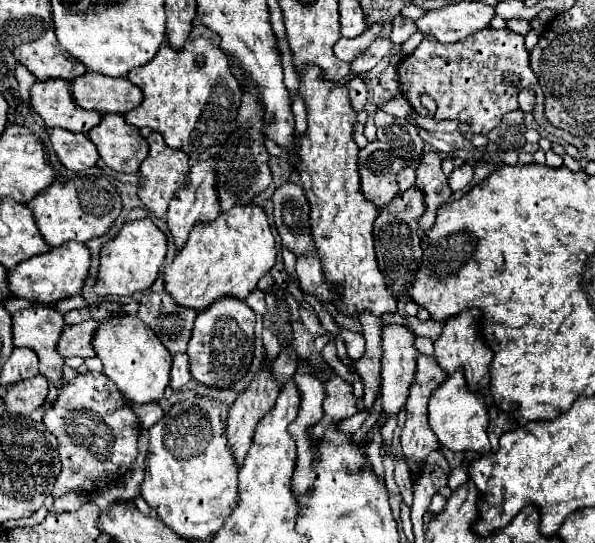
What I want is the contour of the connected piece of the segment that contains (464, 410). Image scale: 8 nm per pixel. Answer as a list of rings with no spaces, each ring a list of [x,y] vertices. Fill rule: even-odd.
[[[452,374],[452,378],[446,378],[446,382],[440,388],[436,388],[428,406],[428,424],[436,434],[440,446],[452,452],[478,452],[478,454],[490,452],[490,440],[486,434],[488,428],[486,402],[484,398],[480,398],[480,394],[472,394],[464,386],[464,374]]]

